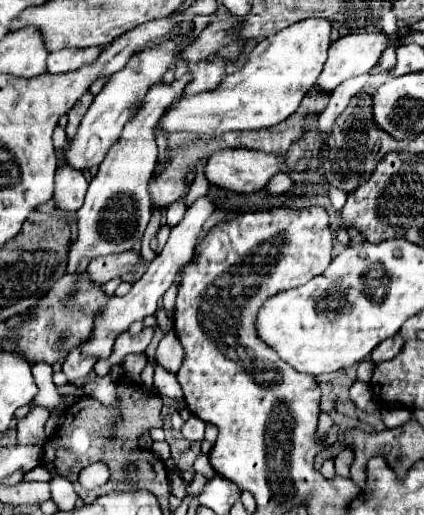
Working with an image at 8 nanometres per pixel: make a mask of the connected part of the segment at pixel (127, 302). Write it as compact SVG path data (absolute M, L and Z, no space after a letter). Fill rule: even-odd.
M203 195L199 197L193 205L189 205L185 217L181 223L177 223L175 227L171 227L171 235L163 247L163 251L151 261L147 273L131 287L131 291L125 295L125 297L113 297L103 309L101 309L101 315L97 317L97 327L93 331L93 337L95 339L89 339L89 343L85 343L85 347L77 347L77 351L73 351L73 355L69 355L69 359L63 363L63 373L67 375L67 379L73 383L73 381L79 381L81 377L85 377L93 365L99 361L99 359L107 359L111 355L111 349L113 349L113 343L117 339L119 333L123 333L133 321L141 321L143 317L147 315L155 315L157 307L159 307L159 301L163 297L163 293L173 285L173 279L177 275L177 271L189 263L189 259L193 257L193 249L195 249L195 241L199 239L199 233L201 233L201 227L203 223L217 211L217 203L213 201L213 197L209 195Z

